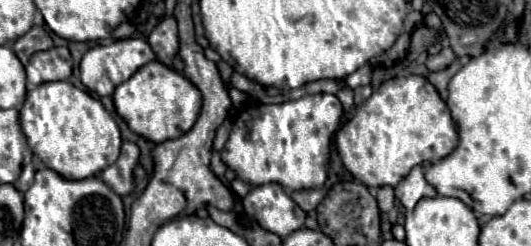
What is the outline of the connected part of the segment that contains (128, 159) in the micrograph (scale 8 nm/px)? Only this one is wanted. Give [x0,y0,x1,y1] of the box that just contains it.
[100,140,140,196]

